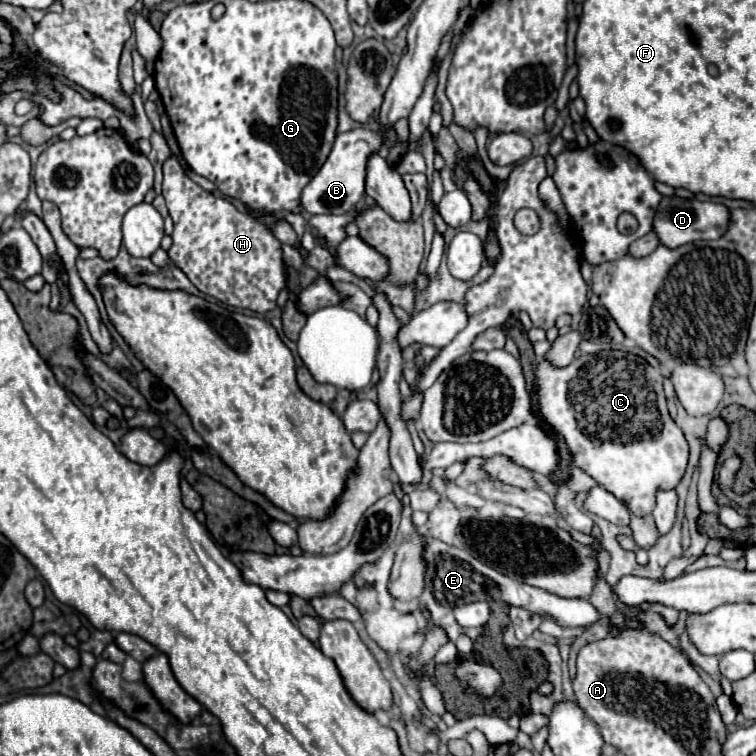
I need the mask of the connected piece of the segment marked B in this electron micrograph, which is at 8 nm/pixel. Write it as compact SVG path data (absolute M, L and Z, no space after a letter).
M359 127L355 131L347 131L347 133L339 133L335 137L333 149L331 149L325 165L317 171L313 181L309 181L309 185L305 185L305 189L301 191L303 209L311 215L317 215L317 213L343 215L343 213L349 213L365 193L367 157L379 149L379 143L381 143L379 135L375 135L373 131L369 131L365 127Z

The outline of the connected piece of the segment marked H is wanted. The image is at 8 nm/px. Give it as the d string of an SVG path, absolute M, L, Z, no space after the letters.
M169 157L163 165L163 197L169 209L169 215L175 223L173 229L173 247L169 249L169 259L177 265L191 283L205 295L211 295L225 305L251 309L255 313L267 313L277 307L277 293L285 287L285 269L281 257L281 243L271 235L271 231L255 221L253 217L241 213L227 199L215 197L213 193L201 189L193 183L181 169L177 157Z

